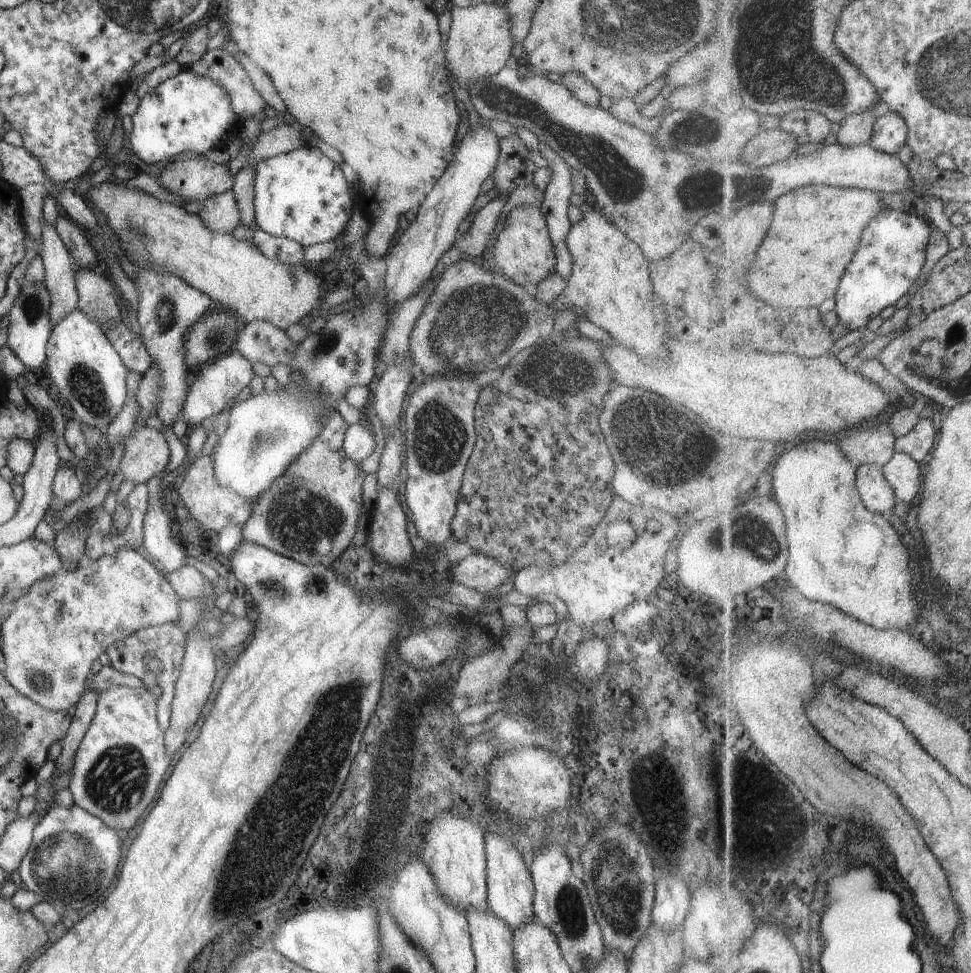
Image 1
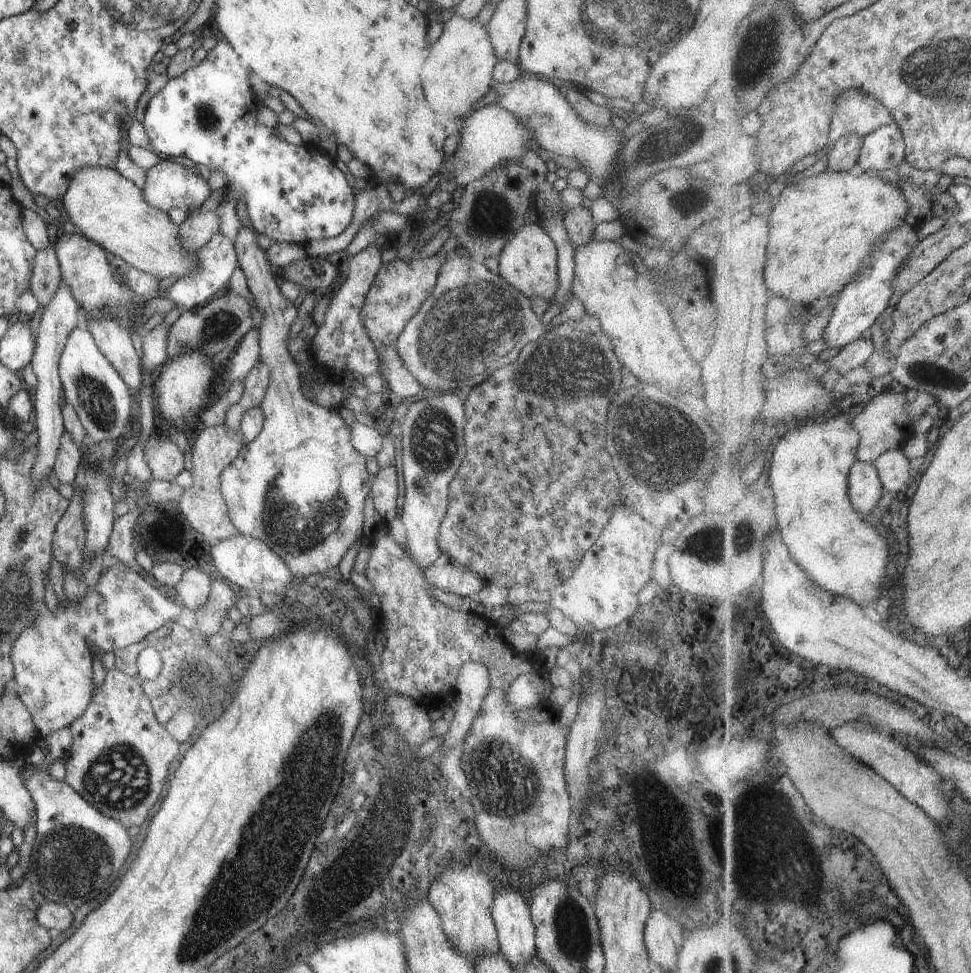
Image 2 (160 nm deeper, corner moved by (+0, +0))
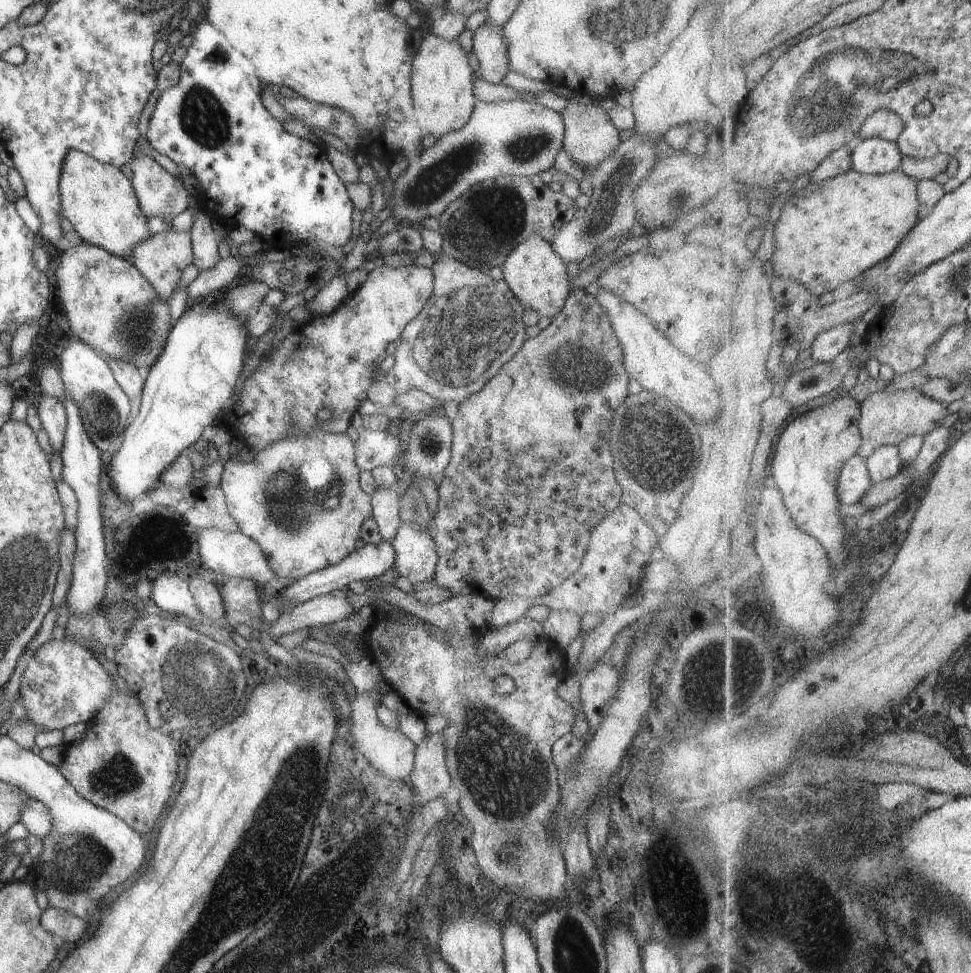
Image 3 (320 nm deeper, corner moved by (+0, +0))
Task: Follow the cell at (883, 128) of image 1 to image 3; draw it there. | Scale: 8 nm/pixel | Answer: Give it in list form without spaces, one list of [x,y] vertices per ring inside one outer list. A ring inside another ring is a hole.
[[[885,138],[863,139],[852,151],[853,169],[867,175],[901,171],[903,155],[899,142]]]

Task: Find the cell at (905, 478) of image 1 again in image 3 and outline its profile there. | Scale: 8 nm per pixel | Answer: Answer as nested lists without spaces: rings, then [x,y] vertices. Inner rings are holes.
[[[879,447],[867,459],[868,471],[872,476],[872,482],[883,482],[889,478],[895,478],[903,470],[904,460],[901,458],[898,447]]]

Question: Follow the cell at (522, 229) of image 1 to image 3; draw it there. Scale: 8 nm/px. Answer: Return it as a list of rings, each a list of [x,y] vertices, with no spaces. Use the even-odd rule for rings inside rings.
[[[533,233],[516,244],[504,258],[500,270],[502,279],[523,308],[534,310],[539,317],[550,319],[561,312],[569,290],[566,264],[540,235]]]

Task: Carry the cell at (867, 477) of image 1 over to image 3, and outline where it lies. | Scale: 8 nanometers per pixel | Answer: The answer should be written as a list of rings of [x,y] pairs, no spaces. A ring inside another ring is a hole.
[[[858,454],[842,468],[837,487],[840,504],[857,504],[871,488],[872,476],[868,471],[867,460]]]

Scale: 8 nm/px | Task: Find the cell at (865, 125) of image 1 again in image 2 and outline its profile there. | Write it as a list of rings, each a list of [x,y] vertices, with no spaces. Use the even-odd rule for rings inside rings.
[[[857,133],[841,137],[829,152],[826,164],[831,172],[855,172],[858,171],[858,160],[864,138]]]

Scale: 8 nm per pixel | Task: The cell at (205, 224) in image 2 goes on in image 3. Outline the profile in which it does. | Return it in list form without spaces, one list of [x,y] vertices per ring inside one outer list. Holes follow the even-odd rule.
[[[190,230],[188,232],[165,231],[153,234],[132,249],[128,260],[153,286],[158,297],[167,302],[174,289],[179,285],[183,269],[192,264]]]

